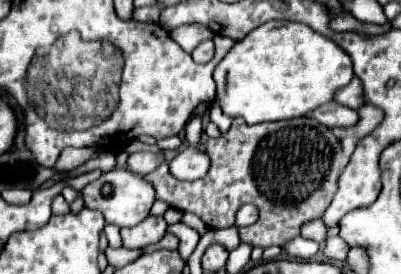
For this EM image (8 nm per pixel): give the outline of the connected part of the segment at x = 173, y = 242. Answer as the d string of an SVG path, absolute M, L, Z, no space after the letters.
M167 233L159 243L155 245L149 245L147 249L143 249L143 253L149 253L149 251L155 251L155 249L177 249L179 247L179 239L171 233Z

